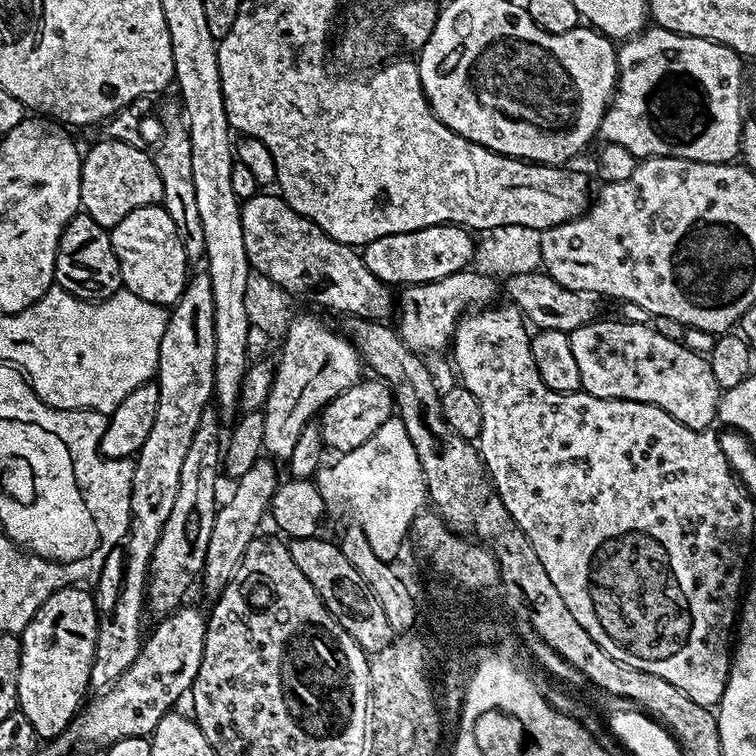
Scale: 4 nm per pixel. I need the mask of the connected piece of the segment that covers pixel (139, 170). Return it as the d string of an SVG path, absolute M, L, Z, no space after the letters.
M101 139L101 144L85 151L80 166L80 202L94 222L112 229L126 214L162 201L162 178L154 166L152 156L136 148L135 143Z

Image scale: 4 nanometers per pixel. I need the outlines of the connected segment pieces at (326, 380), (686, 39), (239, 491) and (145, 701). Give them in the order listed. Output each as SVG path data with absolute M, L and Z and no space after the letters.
M297 315L282 339L280 361L275 361L274 382L270 398L263 406L264 439L262 448L273 461L287 462L294 454L302 430L342 390L354 386L362 379L362 361L351 339L335 332L324 320L316 316Z
M648 26L617 47L616 62L618 87L600 123L598 136L601 141L626 146L626 150L638 158L669 156L694 162L731 164L741 155L740 137L744 134L746 119L745 61L730 46Z
M271 459L256 460L252 467L235 481L229 502L225 506L223 503L223 506L217 509L207 547L206 562L200 575L200 584L203 584L202 588L210 600L219 597L229 584L250 542L257 539L260 523L269 515L272 496L278 487L275 467L277 468L277 465Z
M181 606L170 615L155 621L156 629L149 636L147 633L143 637L140 653L138 658L134 658L132 665L115 682L96 694L96 697L93 695L77 712L75 720L70 725L71 735L76 735L84 744L101 744L101 746L116 744L126 738L151 737L158 722L162 722L167 712L173 711L179 705L176 703L191 693L194 678L198 678L198 666L202 666L202 650L208 622L203 611L200 613L198 609L188 607Z

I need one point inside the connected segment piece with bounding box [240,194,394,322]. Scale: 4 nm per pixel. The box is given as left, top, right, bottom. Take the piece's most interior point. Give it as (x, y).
(285, 246)

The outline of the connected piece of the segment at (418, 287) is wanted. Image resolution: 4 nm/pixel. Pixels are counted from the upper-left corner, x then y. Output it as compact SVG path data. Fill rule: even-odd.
M465 270L455 272L441 280L426 282L425 284L410 284L398 296L399 336L413 352L429 354L440 352L452 343L452 335L456 333L456 325L460 317L477 306L488 306L496 296L497 281L483 270Z

